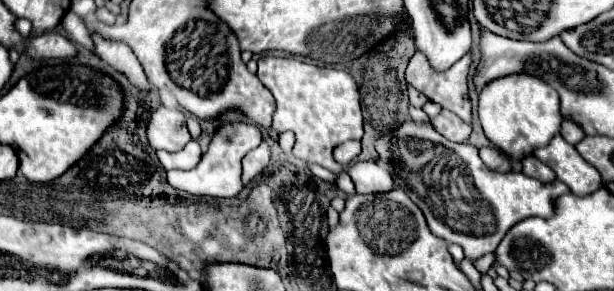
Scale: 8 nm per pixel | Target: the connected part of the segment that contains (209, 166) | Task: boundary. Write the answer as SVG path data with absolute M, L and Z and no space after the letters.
M238 121L238 123L222 123L208 145L208 151L204 153L204 159L190 169L190 171L168 171L168 183L174 189L188 191L192 195L206 195L206 197L236 197L242 189L242 157L256 149L262 143L262 131L254 123Z

